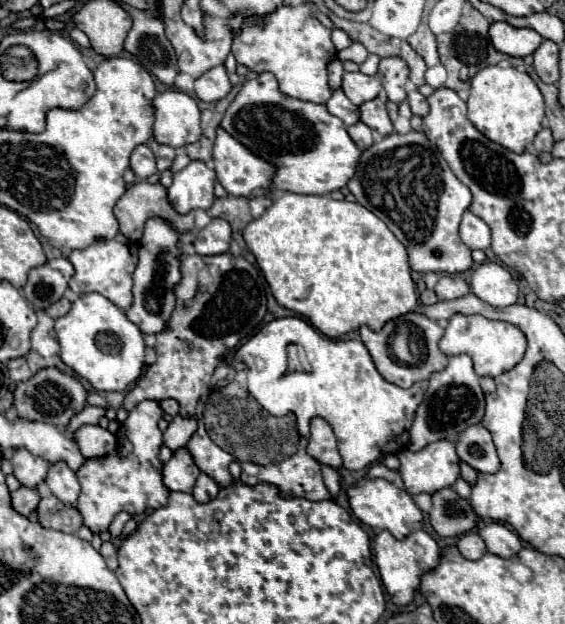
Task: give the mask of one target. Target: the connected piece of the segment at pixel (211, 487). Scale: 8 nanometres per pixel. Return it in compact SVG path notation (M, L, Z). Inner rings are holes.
M201 473L201 475L197 477L195 489L193 489L193 497L195 497L199 503L207 503L207 501L211 501L211 499L217 497L219 489L221 489L221 487L215 483L215 479L213 479L211 475Z

